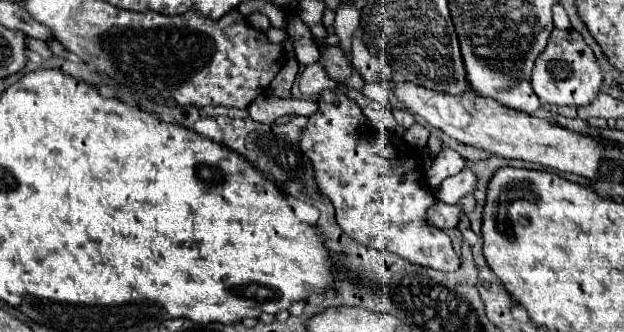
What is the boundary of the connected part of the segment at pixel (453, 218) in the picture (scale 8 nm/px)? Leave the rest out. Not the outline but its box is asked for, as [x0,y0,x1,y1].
[428,201,462,229]

